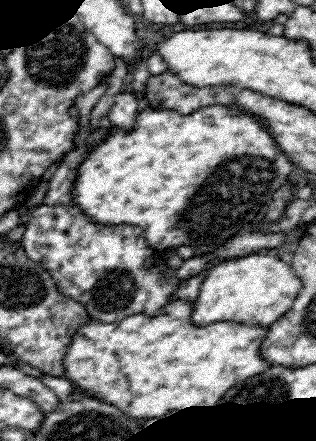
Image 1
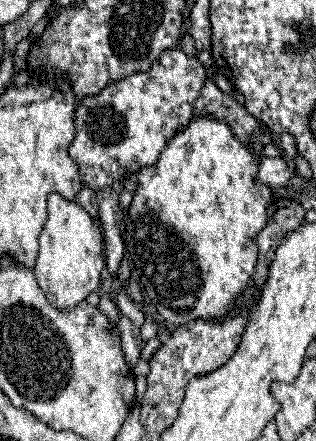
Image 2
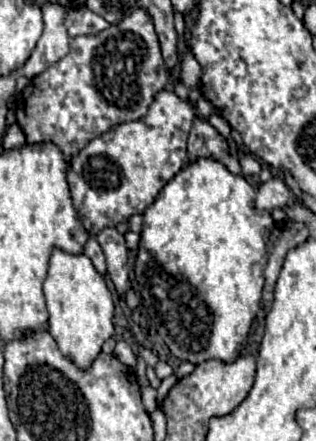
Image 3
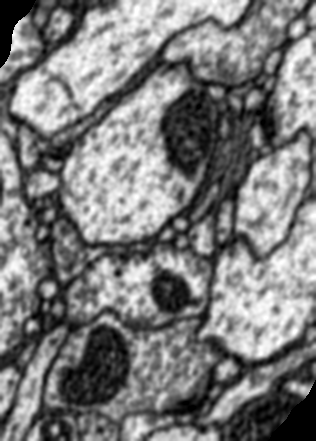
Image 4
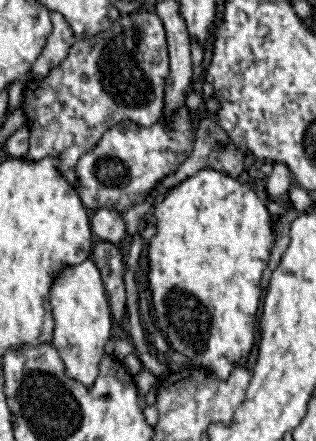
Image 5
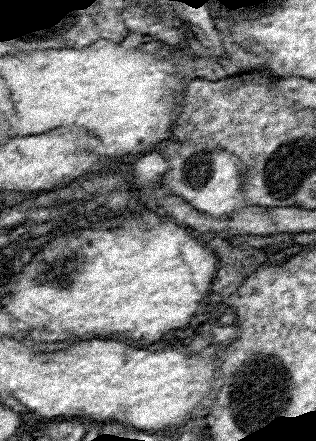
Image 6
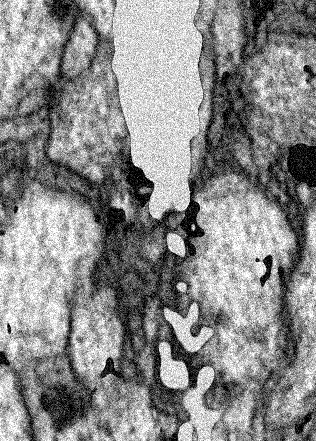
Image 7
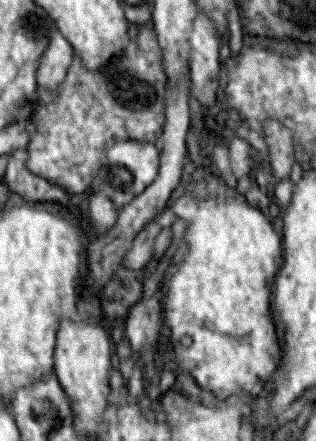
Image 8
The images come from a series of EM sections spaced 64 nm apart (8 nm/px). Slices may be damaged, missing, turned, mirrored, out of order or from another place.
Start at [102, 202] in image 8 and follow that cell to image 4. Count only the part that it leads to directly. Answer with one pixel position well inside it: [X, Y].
[203, 243]

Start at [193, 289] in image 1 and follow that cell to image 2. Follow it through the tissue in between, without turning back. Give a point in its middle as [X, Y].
[88, 200]

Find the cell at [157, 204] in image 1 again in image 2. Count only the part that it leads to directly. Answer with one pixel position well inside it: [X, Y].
[195, 220]

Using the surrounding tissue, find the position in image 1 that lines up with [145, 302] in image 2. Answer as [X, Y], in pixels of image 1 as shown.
[279, 202]

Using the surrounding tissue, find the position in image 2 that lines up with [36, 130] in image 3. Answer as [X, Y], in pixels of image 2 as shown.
[46, 81]

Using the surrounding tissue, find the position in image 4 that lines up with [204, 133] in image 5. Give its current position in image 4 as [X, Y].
[71, 268]

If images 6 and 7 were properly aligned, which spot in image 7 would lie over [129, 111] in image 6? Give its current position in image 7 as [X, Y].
[64, 221]

